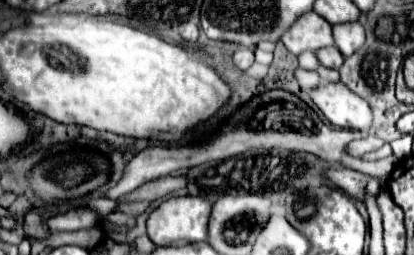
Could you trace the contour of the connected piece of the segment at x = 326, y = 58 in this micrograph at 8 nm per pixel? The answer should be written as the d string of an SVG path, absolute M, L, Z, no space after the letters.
M330 47L330 49L320 49L318 53L318 61L328 67L328 69L340 69L342 63L344 63L344 57L342 53L336 49L336 47Z

